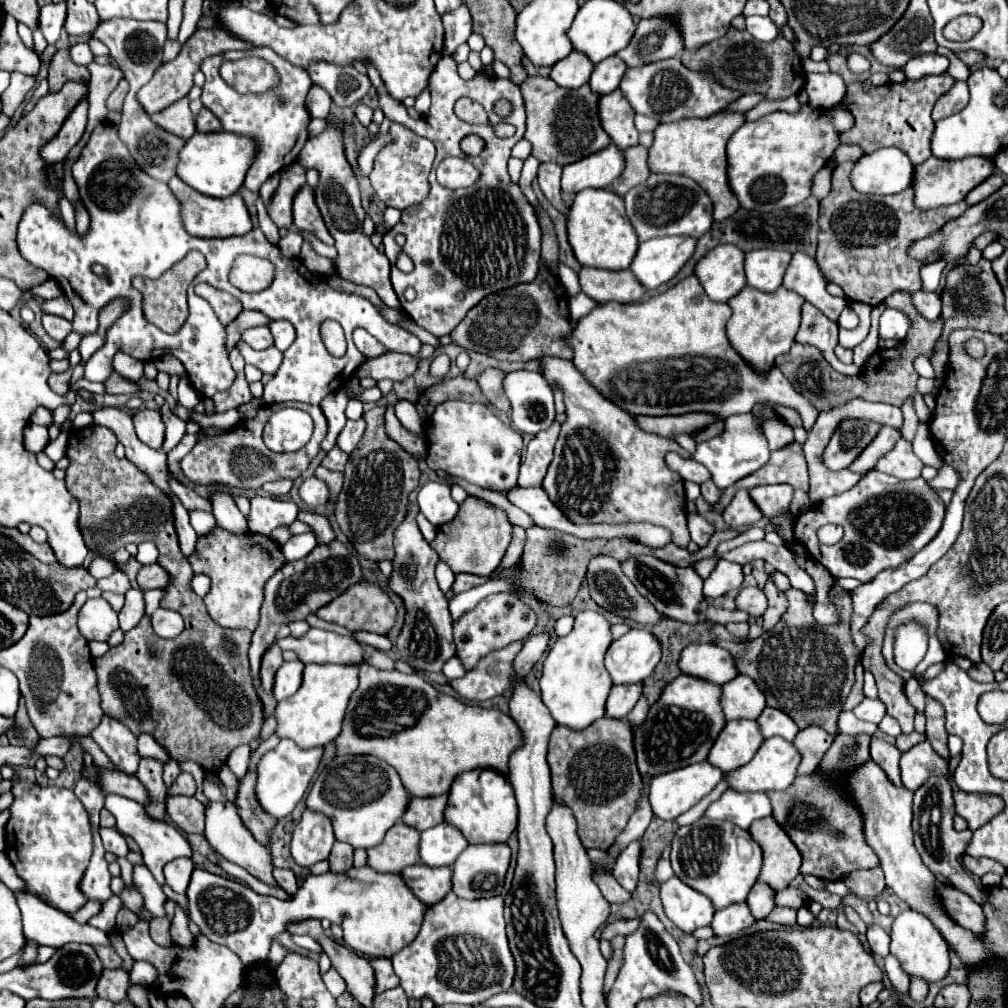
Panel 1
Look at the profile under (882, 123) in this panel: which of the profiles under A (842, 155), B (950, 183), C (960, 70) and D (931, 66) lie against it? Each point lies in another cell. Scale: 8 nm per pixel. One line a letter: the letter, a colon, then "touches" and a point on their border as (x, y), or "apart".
A: touches (854, 144)
B: touches (924, 161)
C: touches (951, 75)
D: touches (925, 76)

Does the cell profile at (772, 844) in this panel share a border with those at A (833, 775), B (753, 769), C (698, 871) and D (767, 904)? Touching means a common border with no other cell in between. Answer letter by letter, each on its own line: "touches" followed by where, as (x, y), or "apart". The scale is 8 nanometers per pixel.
A: touches (791, 840)
B: apart
C: touches (761, 851)
D: touches (767, 884)

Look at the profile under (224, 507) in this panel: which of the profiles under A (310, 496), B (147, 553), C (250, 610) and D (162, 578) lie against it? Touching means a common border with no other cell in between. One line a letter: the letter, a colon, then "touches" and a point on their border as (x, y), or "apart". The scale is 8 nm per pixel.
A: apart
B: apart
C: touches (230, 531)
D: apart

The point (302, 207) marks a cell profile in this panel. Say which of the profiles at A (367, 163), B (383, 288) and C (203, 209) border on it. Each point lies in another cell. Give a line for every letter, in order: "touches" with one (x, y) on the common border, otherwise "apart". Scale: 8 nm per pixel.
A: apart
B: touches (322, 217)
C: apart

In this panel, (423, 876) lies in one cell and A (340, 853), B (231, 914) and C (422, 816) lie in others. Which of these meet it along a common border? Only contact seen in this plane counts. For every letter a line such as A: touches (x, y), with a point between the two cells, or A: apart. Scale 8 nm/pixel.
A: apart
B: touches (412, 891)
C: apart

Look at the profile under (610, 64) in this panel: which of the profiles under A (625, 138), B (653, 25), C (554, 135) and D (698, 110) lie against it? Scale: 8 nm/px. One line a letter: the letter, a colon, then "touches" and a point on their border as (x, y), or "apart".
A: touches (610, 91)
B: touches (622, 60)
C: touches (592, 89)
D: touches (622, 77)

